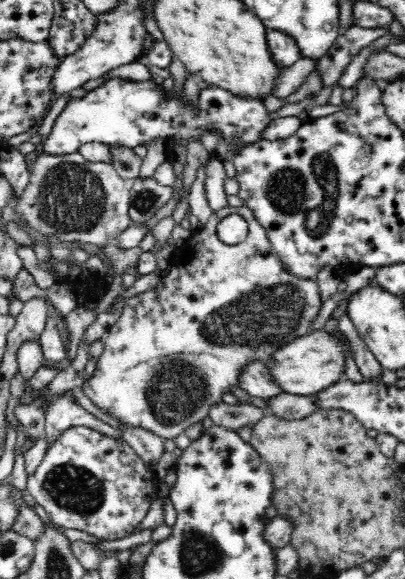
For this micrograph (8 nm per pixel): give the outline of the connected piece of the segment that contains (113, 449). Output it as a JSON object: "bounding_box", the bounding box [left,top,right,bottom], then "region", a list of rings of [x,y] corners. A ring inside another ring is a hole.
{"bounding_box":[26,426,158,541],"region":[[[70,426],[50,443],[42,462],[27,476],[26,488],[57,525],[66,530],[84,530],[101,541],[111,541],[138,531],[150,504],[158,498],[158,480],[156,474],[148,470],[146,461],[124,439],[87,426]]]}

